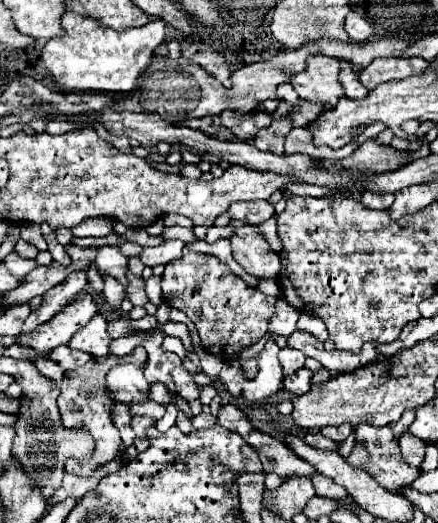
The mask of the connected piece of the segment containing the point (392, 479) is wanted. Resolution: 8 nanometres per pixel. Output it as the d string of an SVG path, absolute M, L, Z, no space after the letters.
M369 423L355 425L355 441L371 455L363 469L387 491L397 493L397 489L405 489L405 485L411 485L421 475L419 467L405 465L397 437L389 427L375 427Z

